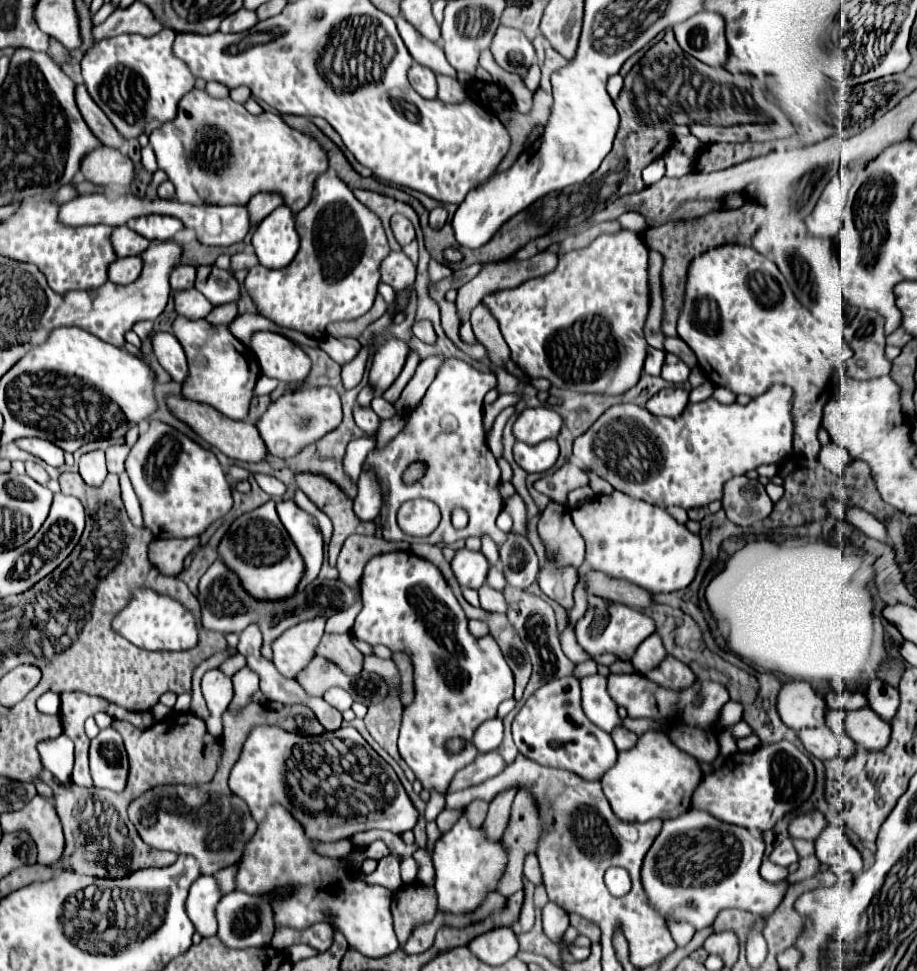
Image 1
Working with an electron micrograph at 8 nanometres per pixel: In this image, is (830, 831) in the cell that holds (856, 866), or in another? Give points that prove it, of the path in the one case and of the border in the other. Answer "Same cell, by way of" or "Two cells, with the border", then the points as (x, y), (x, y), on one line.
Same cell, by way of (849, 853)

